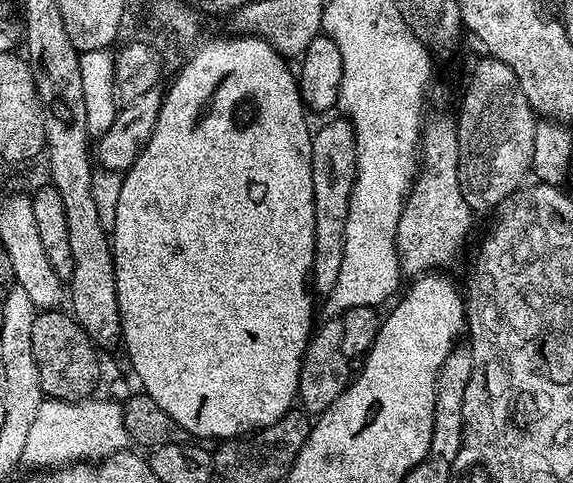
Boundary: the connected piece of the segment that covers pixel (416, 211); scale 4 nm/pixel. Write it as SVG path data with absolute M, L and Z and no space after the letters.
M459 127L421 129L417 140L419 174L414 174L403 199L401 219L397 223L395 252L399 255L400 274L418 279L432 271L443 271L459 257L471 233L473 210L465 203L459 186Z

